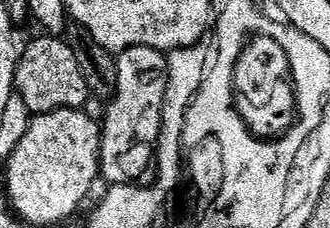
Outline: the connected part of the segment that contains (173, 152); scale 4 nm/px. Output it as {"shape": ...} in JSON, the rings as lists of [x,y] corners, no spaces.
{"shape":[[[199,42],[192,46],[184,46],[181,49],[169,51],[167,64],[167,86],[166,94],[163,96],[162,120],[160,122],[159,140],[154,151],[154,162],[158,168],[158,180],[153,183],[152,188],[159,190],[170,190],[181,187],[182,172],[184,173],[183,136],[185,128],[185,114],[193,101],[196,91],[204,83],[204,77],[208,71],[210,54]]]}

